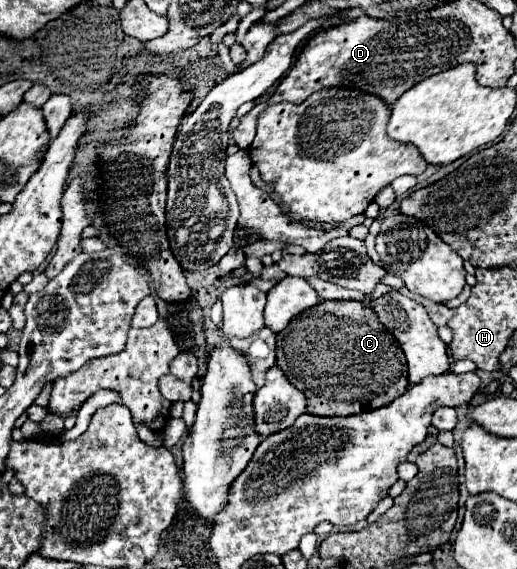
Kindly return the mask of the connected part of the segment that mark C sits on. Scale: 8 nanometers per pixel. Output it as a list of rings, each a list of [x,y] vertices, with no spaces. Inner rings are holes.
[[[322,300],[304,310],[278,334],[276,352],[286,378],[306,394],[310,414],[350,416],[382,408],[408,388],[402,348],[362,302]]]

